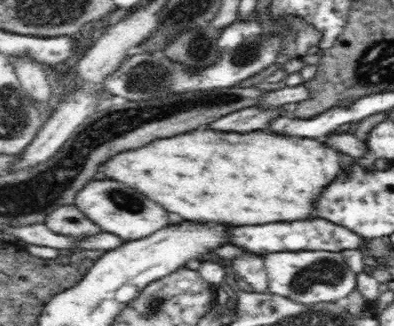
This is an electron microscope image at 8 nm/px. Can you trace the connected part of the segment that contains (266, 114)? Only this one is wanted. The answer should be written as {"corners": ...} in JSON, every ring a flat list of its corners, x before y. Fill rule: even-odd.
{"corners":[[242,108,242,110,236,110,232,114,226,114,214,122,210,122,208,126,210,128,218,126,218,130,238,130,240,134,244,134,246,130,262,130,278,114,280,114,280,110]]}

